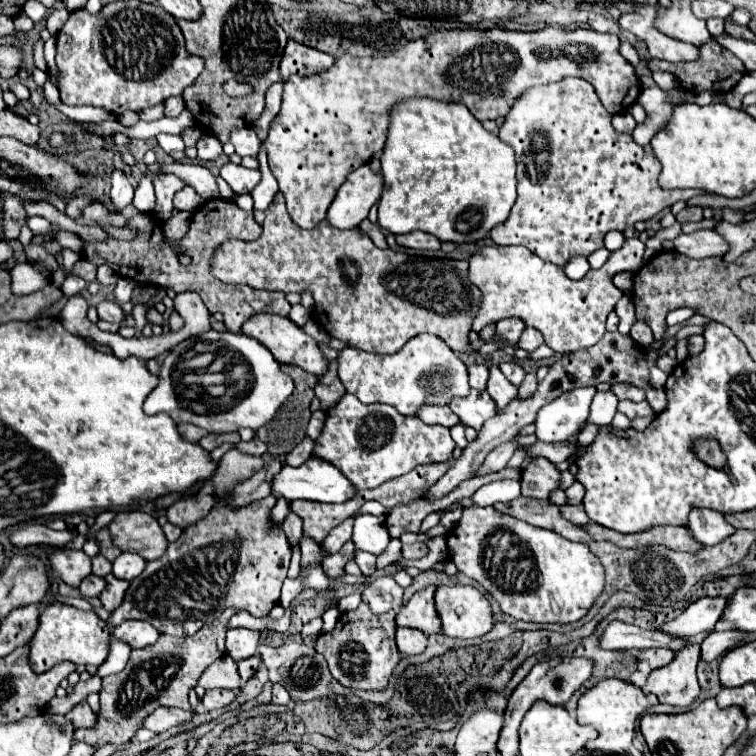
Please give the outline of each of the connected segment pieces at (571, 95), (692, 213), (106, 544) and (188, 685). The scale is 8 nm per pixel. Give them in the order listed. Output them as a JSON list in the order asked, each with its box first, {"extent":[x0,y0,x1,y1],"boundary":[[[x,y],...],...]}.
[{"extent":[490,78,702,268],"boundary":[[[562,78],[554,84],[534,86],[524,90],[500,126],[500,140],[510,144],[518,162],[518,200],[504,226],[496,226],[490,238],[498,246],[520,244],[546,262],[560,268],[574,256],[588,258],[604,246],[604,236],[610,230],[624,230],[638,220],[650,220],[678,200],[690,200],[702,194],[700,190],[664,190],[658,186],[660,162],[654,154],[646,154],[630,134],[620,134],[612,128],[612,114],[600,104],[590,82],[580,78]]]},{"extent":[676,206,702,224],"boundary":[[[688,206],[688,208],[684,208],[682,212],[676,214],[676,220],[680,224],[684,224],[684,222],[698,222],[698,220],[702,220],[702,208],[700,206]]]},{"extent":[96,526,120,562],"boundary":[[[104,526],[102,530],[98,530],[96,538],[100,538],[100,554],[112,562],[112,560],[114,560],[114,558],[120,554],[120,550],[118,550],[118,548],[112,544],[112,536],[110,536],[110,530]]]},{"extent":[74,608,240,748],"boundary":[[[228,608],[212,626],[204,626],[194,636],[176,638],[176,636],[160,636],[156,644],[132,650],[126,670],[102,678],[100,690],[100,712],[96,714],[96,726],[92,728],[76,728],[74,738],[78,742],[88,742],[96,748],[106,744],[126,744],[134,738],[136,730],[142,728],[144,720],[158,706],[174,706],[182,710],[190,710],[188,692],[196,688],[202,672],[224,656],[224,636],[228,630],[230,618],[240,612],[238,608]]]}]

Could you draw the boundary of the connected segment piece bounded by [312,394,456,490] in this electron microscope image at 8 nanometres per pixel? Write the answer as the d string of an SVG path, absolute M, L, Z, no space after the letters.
M346 394L326 414L326 422L314 440L312 456L336 466L354 486L354 490L368 490L386 480L408 474L420 464L448 462L456 442L444 426L428 426L420 418L404 418L388 404L362 404L356 396Z

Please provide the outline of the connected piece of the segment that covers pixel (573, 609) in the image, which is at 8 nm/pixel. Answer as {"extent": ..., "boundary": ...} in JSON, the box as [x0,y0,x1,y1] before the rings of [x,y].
{"extent":[446,506,604,624],"boundary":[[[492,506],[464,508],[460,522],[446,534],[446,542],[448,558],[458,566],[458,570],[484,586],[490,596],[500,604],[502,612],[510,614],[516,620],[544,624],[578,622],[588,614],[588,610],[594,606],[604,590],[604,568],[588,546],[584,546],[582,542],[568,542],[558,534],[528,526],[526,522],[518,522],[512,516],[500,514]]]}

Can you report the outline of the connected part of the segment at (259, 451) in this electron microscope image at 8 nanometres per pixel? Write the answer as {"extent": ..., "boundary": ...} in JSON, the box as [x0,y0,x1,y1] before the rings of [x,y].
{"extent":[238,436,266,456],"boundary":[[[254,436],[250,442],[240,442],[238,450],[246,452],[246,454],[252,454],[252,456],[262,456],[266,452],[266,444],[258,436]]]}

